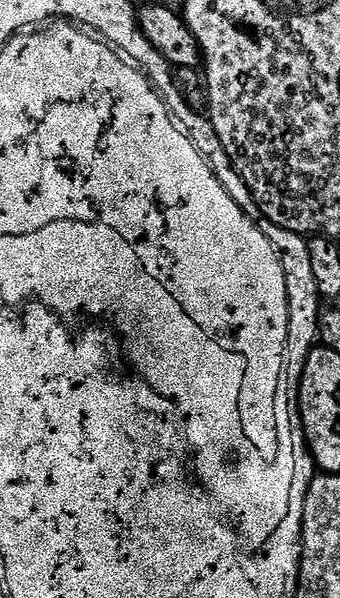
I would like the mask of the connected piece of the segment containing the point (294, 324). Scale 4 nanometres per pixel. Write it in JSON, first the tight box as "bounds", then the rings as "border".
{"bounds":[259,217,321,382],"border":[[[260,217],[259,227],[265,237],[274,244],[279,251],[283,267],[287,274],[287,295],[289,296],[289,340],[287,341],[287,380],[298,382],[297,374],[305,374],[307,358],[316,349],[317,339],[321,334],[321,295],[317,288],[317,276],[313,274],[313,260],[308,239],[302,234],[294,234],[277,224],[273,220]]]}

